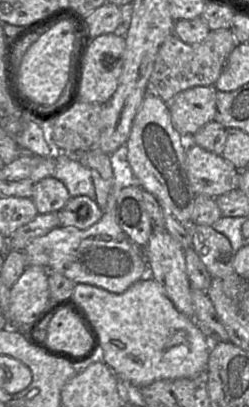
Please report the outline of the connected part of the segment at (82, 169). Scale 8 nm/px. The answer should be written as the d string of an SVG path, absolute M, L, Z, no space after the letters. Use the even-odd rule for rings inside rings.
M47 130L47 143L49 144L49 147L50 147L50 150L51 150L50 157L53 157L56 161L56 167L55 167L55 171L53 173L53 177L60 180L66 186L66 188L67 188L71 197L88 196L89 198L95 200L95 188L94 188L94 184L93 184L93 181L92 181L90 170L87 167L85 167L84 165L82 165L76 159L71 159L68 155L62 153L58 149L58 147L56 146L54 141L51 138L48 137L48 130Z

